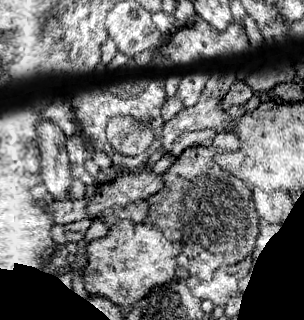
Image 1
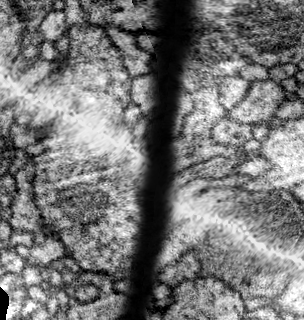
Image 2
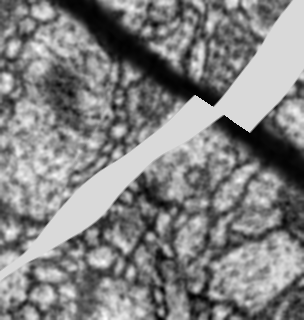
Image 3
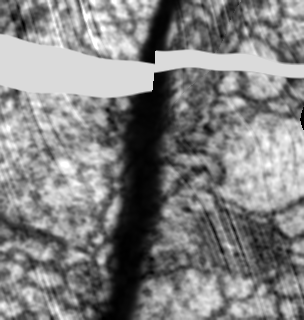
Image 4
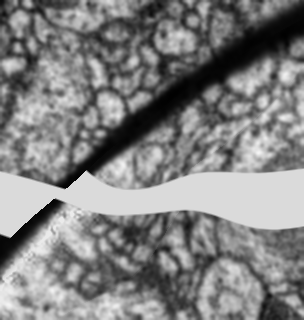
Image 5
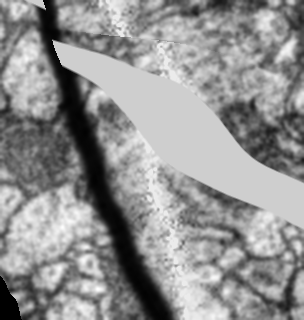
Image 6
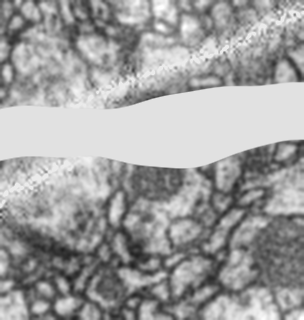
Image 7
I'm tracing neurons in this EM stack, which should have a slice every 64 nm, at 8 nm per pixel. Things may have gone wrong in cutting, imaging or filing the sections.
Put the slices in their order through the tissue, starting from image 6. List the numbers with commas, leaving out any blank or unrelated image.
6, 3, 7, 4, 1, 2, 5

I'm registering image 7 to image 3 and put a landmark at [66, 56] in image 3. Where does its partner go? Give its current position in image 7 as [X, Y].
[47, 54]

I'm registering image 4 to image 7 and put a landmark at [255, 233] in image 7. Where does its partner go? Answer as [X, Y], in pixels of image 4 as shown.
[197, 211]

